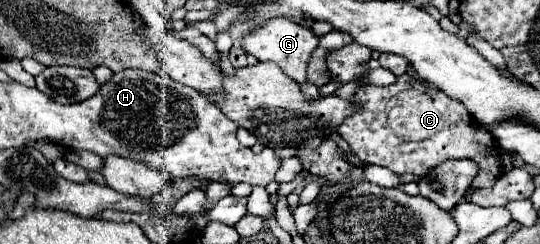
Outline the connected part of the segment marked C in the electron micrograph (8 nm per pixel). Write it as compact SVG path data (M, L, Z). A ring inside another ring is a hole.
M356 42L330 52L326 58L332 82L360 82L354 96L354 114L338 126L338 132L348 142L350 150L364 164L378 164L396 174L410 172L416 176L424 176L432 166L438 166L444 160L470 158L478 164L478 174L472 180L472 188L494 186L502 174L500 146L488 130L478 126L466 106L442 90L426 86L410 74L398 76L392 86L376 88L364 82L368 60L370 50L366 46L358 46Z

